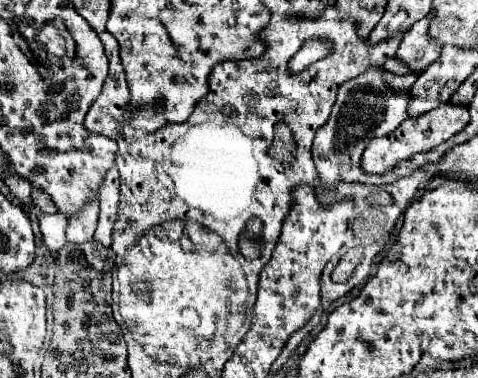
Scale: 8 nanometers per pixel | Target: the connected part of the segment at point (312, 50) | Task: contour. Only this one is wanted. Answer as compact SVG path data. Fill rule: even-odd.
M320 39L306 41L306 43L302 45L302 49L290 59L290 69L292 69L292 73L298 73L298 71L302 71L304 67L312 65L314 61L326 57L328 51L330 51L330 43L324 43L324 41L320 41Z

